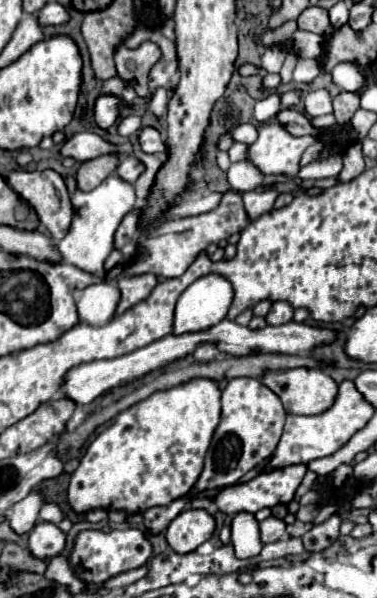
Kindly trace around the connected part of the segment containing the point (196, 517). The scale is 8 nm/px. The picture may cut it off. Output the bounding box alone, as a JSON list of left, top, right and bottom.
[167,509,215,553]

